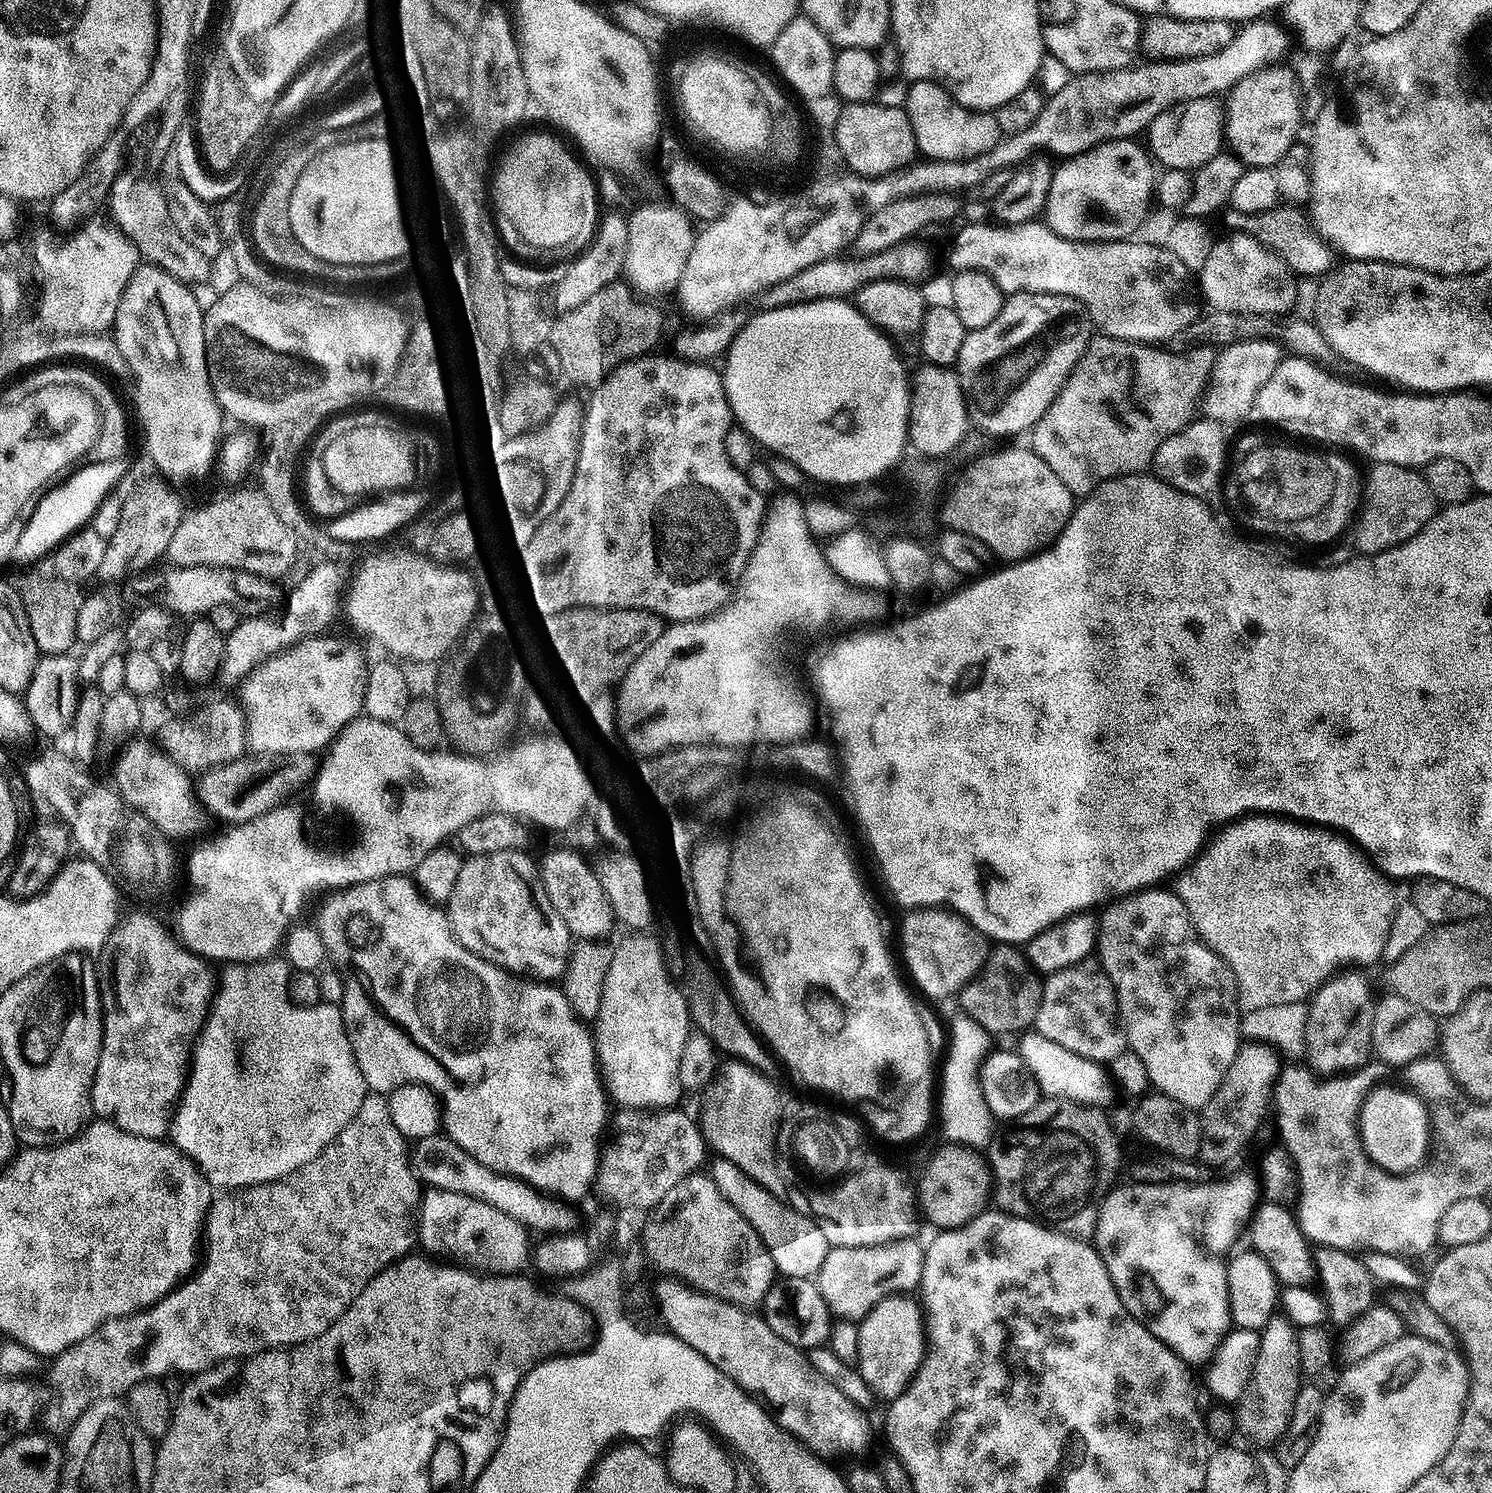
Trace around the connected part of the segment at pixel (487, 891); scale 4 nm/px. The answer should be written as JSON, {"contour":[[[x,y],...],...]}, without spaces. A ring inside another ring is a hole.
{"contour":[[[486,853],[469,855],[464,860],[462,870],[458,870],[458,880],[454,882],[454,890],[446,902],[452,932],[456,940],[466,946],[466,950],[478,954],[483,960],[488,960],[500,968],[505,968],[507,972],[541,982],[559,981],[567,964],[568,953],[574,944],[573,937],[557,927],[551,919],[548,921],[544,917],[545,909],[536,905],[531,886],[524,881],[523,874],[512,865],[511,859],[513,857],[508,854]]]}

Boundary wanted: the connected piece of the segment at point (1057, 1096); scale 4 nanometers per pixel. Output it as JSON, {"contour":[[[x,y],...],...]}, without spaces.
{"contour":[[[1029,1031],[1024,1038],[1018,1045],[1018,1051],[1030,1074],[1038,1082],[1041,1097],[1049,1100],[1069,1100],[1075,1104],[1102,1109],[1107,1109],[1108,1104],[1115,1102],[1118,1089],[1105,1065],[1090,1058],[1082,1058],[1082,1054],[1070,1054],[1066,1046],[1058,1046],[1058,1042],[1050,1042],[1050,1038],[1042,1038],[1038,1031]]]}

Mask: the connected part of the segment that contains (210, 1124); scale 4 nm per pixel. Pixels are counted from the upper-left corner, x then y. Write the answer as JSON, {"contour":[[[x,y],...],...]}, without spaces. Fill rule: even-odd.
{"contour":[[[269,958],[267,960],[255,960],[253,964],[228,964],[225,967],[225,972],[222,971],[218,976],[218,989],[212,999],[212,1006],[208,1011],[208,1021],[204,1023],[204,1028],[200,1035],[196,1038],[196,1043],[192,1052],[192,1062],[186,1077],[184,1085],[184,1092],[180,1095],[180,1102],[176,1105],[176,1113],[172,1115],[172,1126],[170,1129],[171,1143],[176,1145],[179,1152],[185,1154],[200,1167],[200,1172],[208,1179],[208,1183],[216,1190],[235,1190],[237,1188],[249,1188],[255,1184],[265,1184],[266,1182],[274,1182],[278,1178],[282,1178],[286,1174],[290,1174],[294,1170],[298,1170],[298,1166],[306,1166],[306,1162],[310,1162],[310,1158],[318,1158],[318,1154],[322,1154],[322,1150],[326,1150],[326,1146],[330,1146],[330,1142],[334,1142],[334,1138],[338,1138],[338,1134],[342,1134],[342,1130],[354,1118],[354,1114],[358,1114],[358,1106],[362,1106],[365,1096],[369,1095],[370,1089],[362,1078],[362,1070],[358,1070],[358,1062],[352,1053],[350,1046],[350,1038],[348,1032],[344,1028],[344,1014],[339,1007],[336,1008],[328,1002],[321,1002],[317,1008],[299,1008],[298,1005],[293,1004],[290,997],[288,997],[288,961],[283,958]]]}

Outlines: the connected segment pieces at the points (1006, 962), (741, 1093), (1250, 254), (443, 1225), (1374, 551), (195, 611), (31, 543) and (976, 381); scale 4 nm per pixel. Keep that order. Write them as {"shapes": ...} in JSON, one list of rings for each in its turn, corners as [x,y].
{"shapes":[[[[997,943],[984,959],[979,974],[960,991],[958,1001],[964,1007],[963,1013],[974,1018],[989,1034],[1023,1033],[1036,1023],[1043,989],[1041,973],[1033,968],[1027,955],[1017,945]]],[[[729,1059],[724,1063],[719,1065],[718,1071],[703,1089],[705,1092],[700,1100],[700,1118],[698,1116],[700,1135],[711,1151],[713,1148],[717,1157],[728,1159],[770,1194],[783,1197],[786,1180],[780,1177],[780,1168],[776,1165],[777,1132],[782,1121],[780,1092],[772,1085],[773,1081],[769,1077],[741,1060]]],[[[1236,230],[1232,236],[1224,236],[1213,243],[1206,258],[1205,264],[1198,271],[1200,277],[1200,288],[1208,299],[1207,307],[1218,312],[1233,312],[1234,314],[1246,314],[1247,316],[1267,316],[1269,318],[1280,318],[1296,304],[1296,284],[1294,273],[1287,268],[1281,256],[1275,256],[1262,242],[1258,242],[1252,236]]],[[[428,1188],[418,1209],[418,1244],[429,1257],[475,1270],[480,1274],[516,1274],[530,1260],[529,1229],[510,1214],[486,1206],[466,1194]]],[[[1378,463],[1369,468],[1372,469],[1366,472],[1363,481],[1363,501],[1354,520],[1354,530],[1356,528],[1356,548],[1360,551],[1357,553],[1371,558],[1418,534],[1436,515],[1438,502],[1419,471]]],[[[168,566],[165,569],[165,572],[152,572],[149,576],[142,577],[136,584],[136,592],[140,596],[145,596],[145,601],[165,608],[176,618],[180,616],[200,618],[210,610],[214,610],[214,606],[230,606],[241,618],[263,617],[272,612],[271,608],[278,607],[279,609],[282,604],[282,592],[280,596],[279,590],[272,585],[275,583],[267,576],[259,576],[253,572],[238,572],[234,568],[219,568],[218,566],[186,566],[185,568]]],[[[114,456],[94,463],[85,463],[56,488],[52,488],[29,513],[28,522],[20,534],[13,561],[22,565],[44,559],[68,536],[85,527],[96,513],[97,507],[118,485],[126,474],[128,464],[123,457]]],[[[1049,292],[1011,293],[1011,295],[1005,299],[1002,310],[998,310],[998,318],[994,318],[994,322],[990,322],[987,326],[971,329],[964,337],[962,350],[958,350],[958,358],[954,365],[954,371],[956,377],[960,379],[960,385],[964,391],[964,401],[968,407],[969,421],[971,421],[975,427],[977,424],[988,436],[1016,436],[1019,432],[1027,433],[1038,422],[1038,418],[1042,418],[1042,414],[1046,414],[1050,402],[1054,402],[1054,398],[1062,390],[1062,386],[1066,382],[1070,370],[1074,370],[1078,358],[1082,358],[1082,354],[1086,350],[1086,346],[1093,335],[1094,325],[1092,319],[1088,317],[1088,311],[1084,308],[1084,304],[1078,302],[1073,296],[1050,294]]]]}

